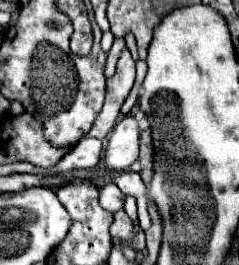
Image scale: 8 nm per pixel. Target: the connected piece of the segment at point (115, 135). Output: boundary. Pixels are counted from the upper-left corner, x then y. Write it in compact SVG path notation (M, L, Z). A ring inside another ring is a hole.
M125 117L109 133L105 149L107 171L127 171L139 155L139 127L135 117Z

